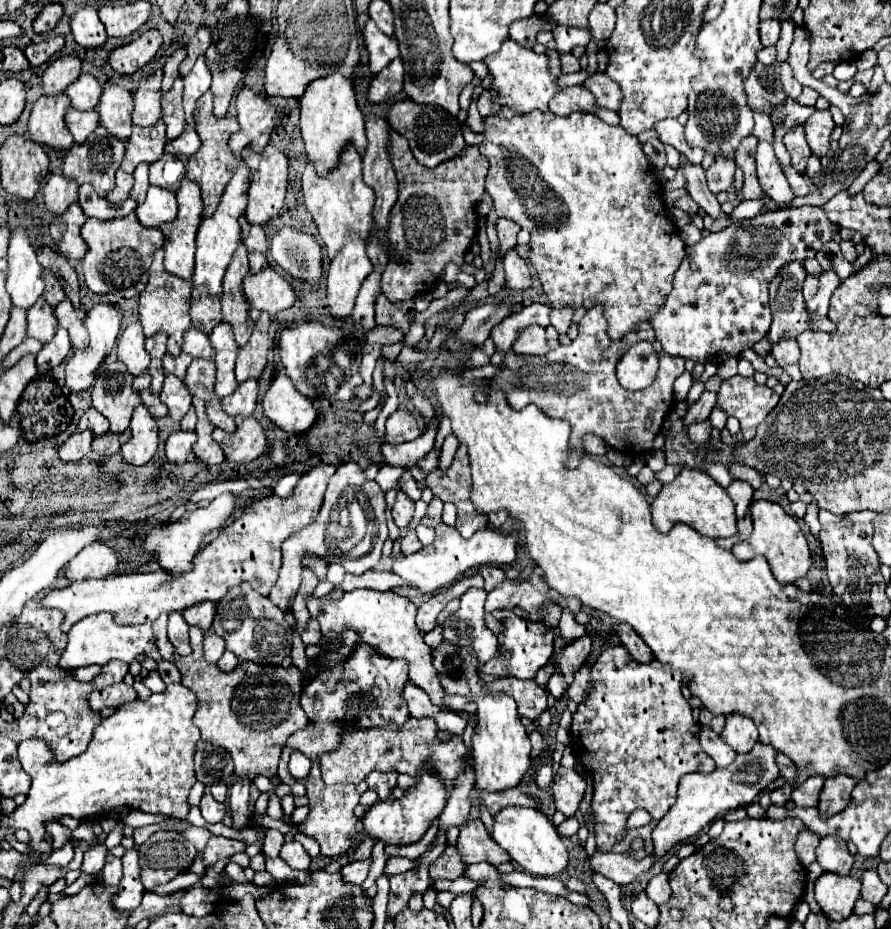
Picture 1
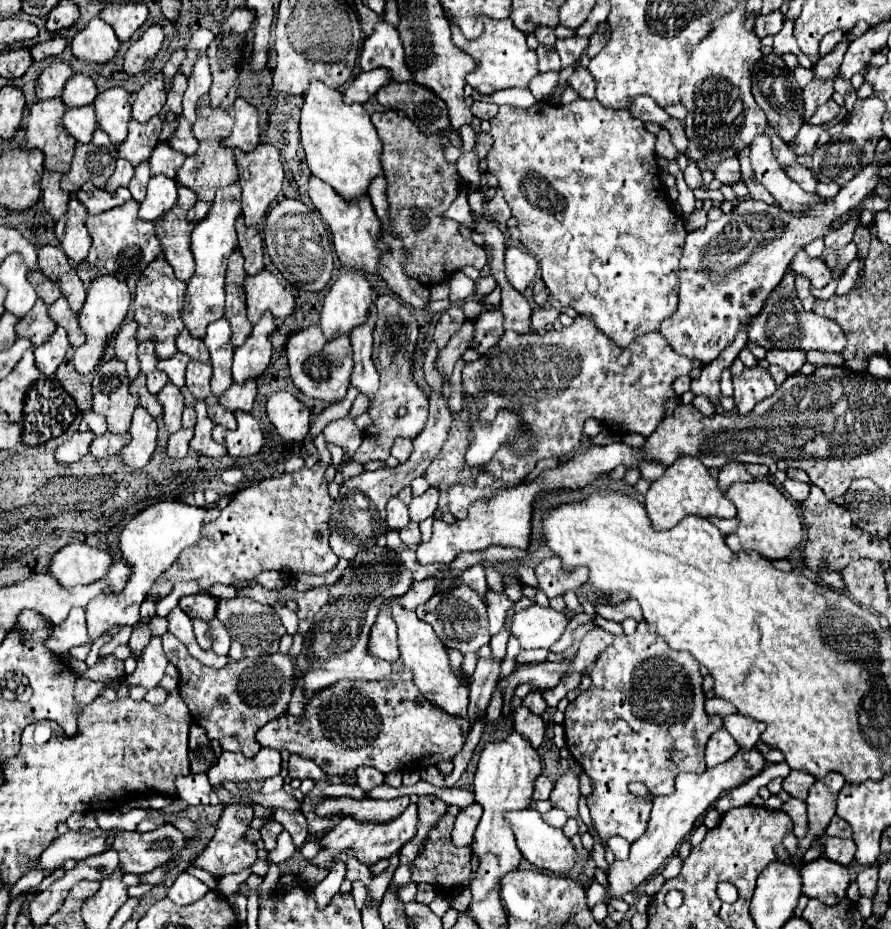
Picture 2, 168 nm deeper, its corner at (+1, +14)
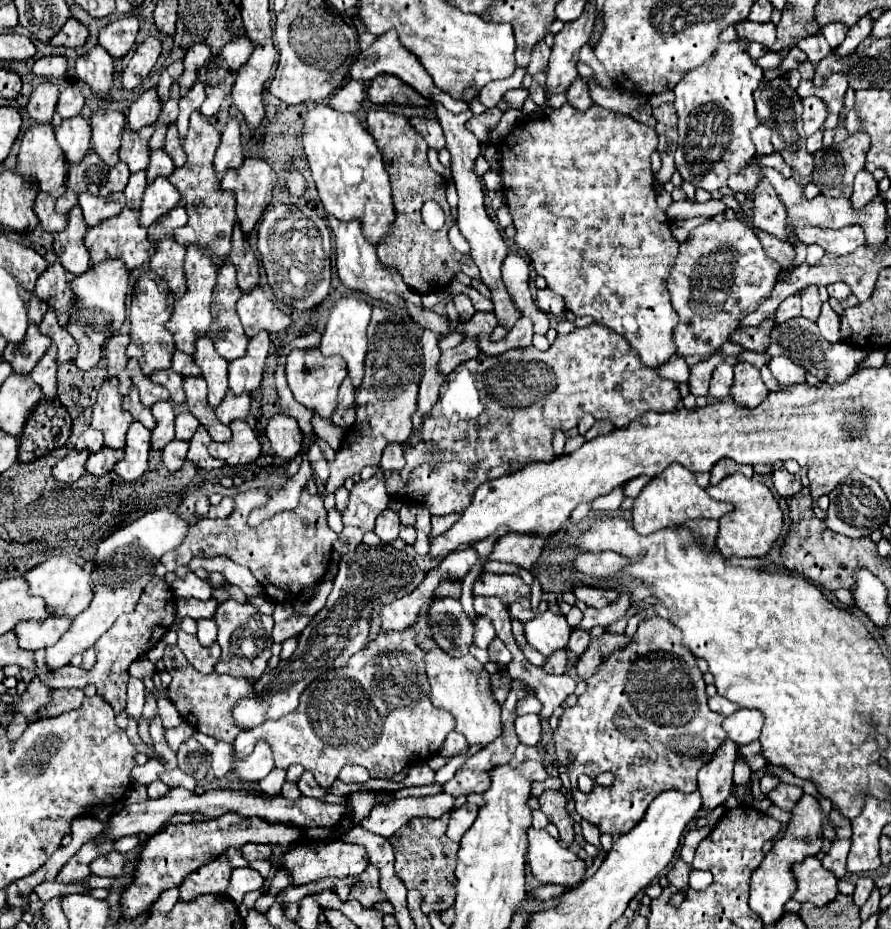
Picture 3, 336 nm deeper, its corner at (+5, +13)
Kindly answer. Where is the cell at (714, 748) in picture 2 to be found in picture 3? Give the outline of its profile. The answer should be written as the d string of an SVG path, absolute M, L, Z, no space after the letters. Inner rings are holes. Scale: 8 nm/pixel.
M726 739L716 755L698 771L698 789L704 797L704 809L714 809L728 799L732 793L732 767L738 757L738 747L734 741Z

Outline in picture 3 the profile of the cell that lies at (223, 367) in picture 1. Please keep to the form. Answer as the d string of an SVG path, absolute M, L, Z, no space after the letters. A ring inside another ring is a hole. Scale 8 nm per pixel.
M206 335L196 341L194 357L202 369L202 377L208 381L208 403L210 407L216 407L228 391L228 361L216 353L212 339Z

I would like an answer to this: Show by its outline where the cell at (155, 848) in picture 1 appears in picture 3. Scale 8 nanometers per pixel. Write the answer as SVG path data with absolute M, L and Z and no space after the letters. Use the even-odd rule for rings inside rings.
M110 851L92 861L92 873L102 877L118 877L124 873L124 867L126 867L126 853L120 851Z

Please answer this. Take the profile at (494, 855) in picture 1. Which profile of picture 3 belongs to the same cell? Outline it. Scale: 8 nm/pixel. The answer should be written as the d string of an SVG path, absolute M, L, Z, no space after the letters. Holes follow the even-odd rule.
M464 803L460 809L452 811L448 831L446 831L448 839L458 843L462 839L462 835L470 829L472 821L476 819L476 813L478 813L478 805L474 805L474 803Z

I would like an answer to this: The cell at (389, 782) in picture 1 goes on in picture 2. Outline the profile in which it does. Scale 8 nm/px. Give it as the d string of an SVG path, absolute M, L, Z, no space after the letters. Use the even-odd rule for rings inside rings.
M356 768L356 784L364 790L380 786L384 782L384 774L374 768Z

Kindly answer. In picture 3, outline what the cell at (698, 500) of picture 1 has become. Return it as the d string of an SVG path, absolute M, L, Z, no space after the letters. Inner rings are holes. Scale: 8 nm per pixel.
M672 463L672 465L668 465L664 469L664 473L654 477L642 489L642 493L634 499L632 527L640 535L650 535L650 533L660 531L660 529L664 529L668 525L682 525L682 523L686 523L686 519L700 519L700 517L720 519L722 515L726 515L730 511L732 511L732 505L712 499L706 493L706 489L702 489L696 483L696 475L690 469L686 469L680 463Z

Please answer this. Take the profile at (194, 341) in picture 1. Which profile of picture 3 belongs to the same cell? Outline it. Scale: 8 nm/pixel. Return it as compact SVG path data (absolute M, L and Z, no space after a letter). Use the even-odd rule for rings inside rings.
M174 351L174 357L172 357L172 369L180 375L200 375L200 367L196 365L194 361L194 355L188 355L188 353L182 353L182 351Z

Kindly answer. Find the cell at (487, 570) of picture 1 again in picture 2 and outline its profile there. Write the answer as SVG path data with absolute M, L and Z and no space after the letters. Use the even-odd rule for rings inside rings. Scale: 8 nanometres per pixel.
M486 566L486 578L488 578L488 586L490 586L494 592L504 592L502 574L496 572L492 566Z

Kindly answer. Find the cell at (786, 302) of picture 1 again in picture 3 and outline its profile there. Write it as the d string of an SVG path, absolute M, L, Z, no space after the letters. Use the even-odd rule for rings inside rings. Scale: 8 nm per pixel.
M796 317L796 319L790 319L782 325L774 325L772 333L770 333L770 345L766 349L766 355L774 357L774 355L786 355L788 359L796 361L800 367L808 369L812 375L816 375L820 381L826 381L826 383L840 383L844 381L846 377L850 377L856 369L858 369L858 363L868 355L864 353L864 349L856 349L854 345L848 345L844 341L838 341L838 343L828 343L816 323L804 319L804 317Z

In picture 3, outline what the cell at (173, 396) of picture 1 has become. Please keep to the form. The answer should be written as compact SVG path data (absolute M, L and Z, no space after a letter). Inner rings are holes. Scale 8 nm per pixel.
M158 401L152 405L152 413L156 417L156 429L152 431L152 447L164 449L174 439L174 405L172 401Z

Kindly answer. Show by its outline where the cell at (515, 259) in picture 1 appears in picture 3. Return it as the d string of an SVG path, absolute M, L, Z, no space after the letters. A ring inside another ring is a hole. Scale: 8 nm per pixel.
M508 253L508 257L502 263L502 279L504 285L516 303L516 307L522 311L524 317L530 317L534 323L534 333L546 335L550 323L546 313L538 309L538 305L532 299L532 293L528 289L528 263L524 257L516 253Z

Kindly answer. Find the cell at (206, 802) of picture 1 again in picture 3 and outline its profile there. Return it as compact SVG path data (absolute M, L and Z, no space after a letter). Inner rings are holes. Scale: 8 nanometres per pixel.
M166 769L166 771L160 775L160 781L166 783L170 789L172 789L172 787L186 787L186 789L190 789L190 791L194 791L194 787L196 787L196 783L198 783L192 775L184 773L184 771L180 771L180 769Z

